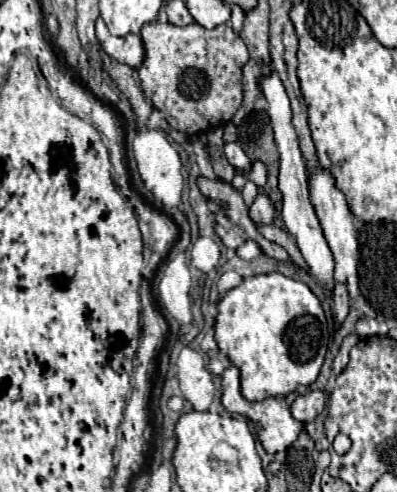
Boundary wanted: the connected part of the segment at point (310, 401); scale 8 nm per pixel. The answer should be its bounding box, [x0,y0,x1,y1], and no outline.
[291,391,325,423]

